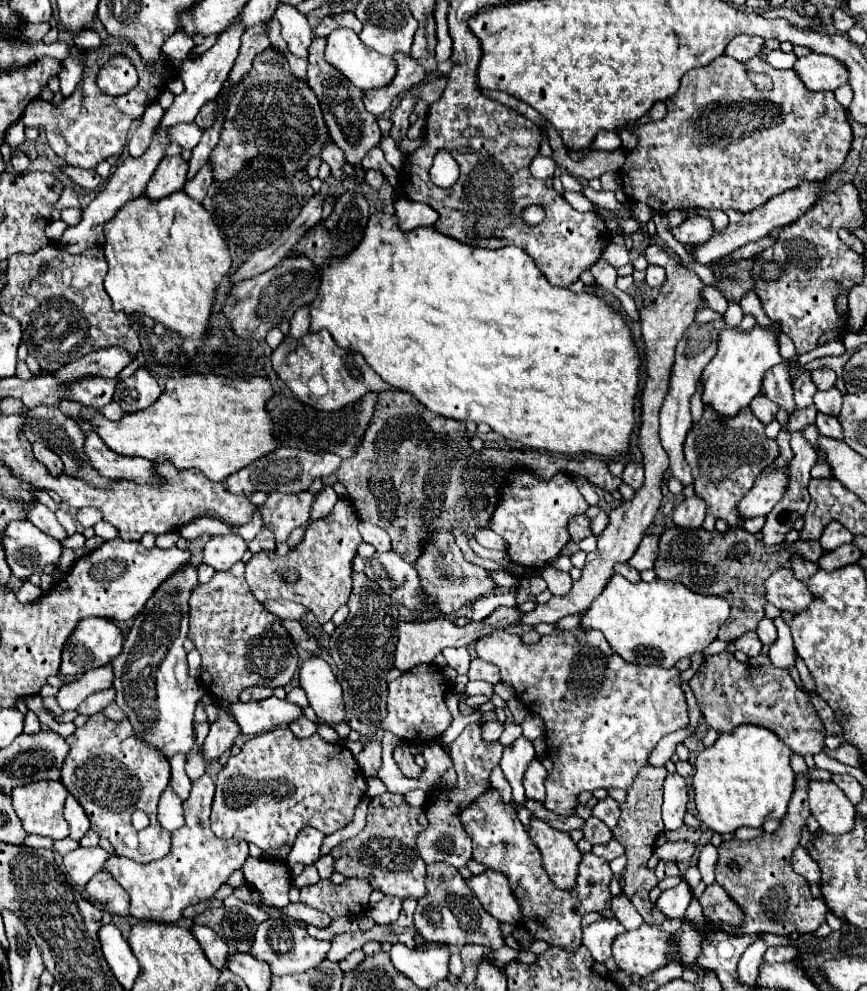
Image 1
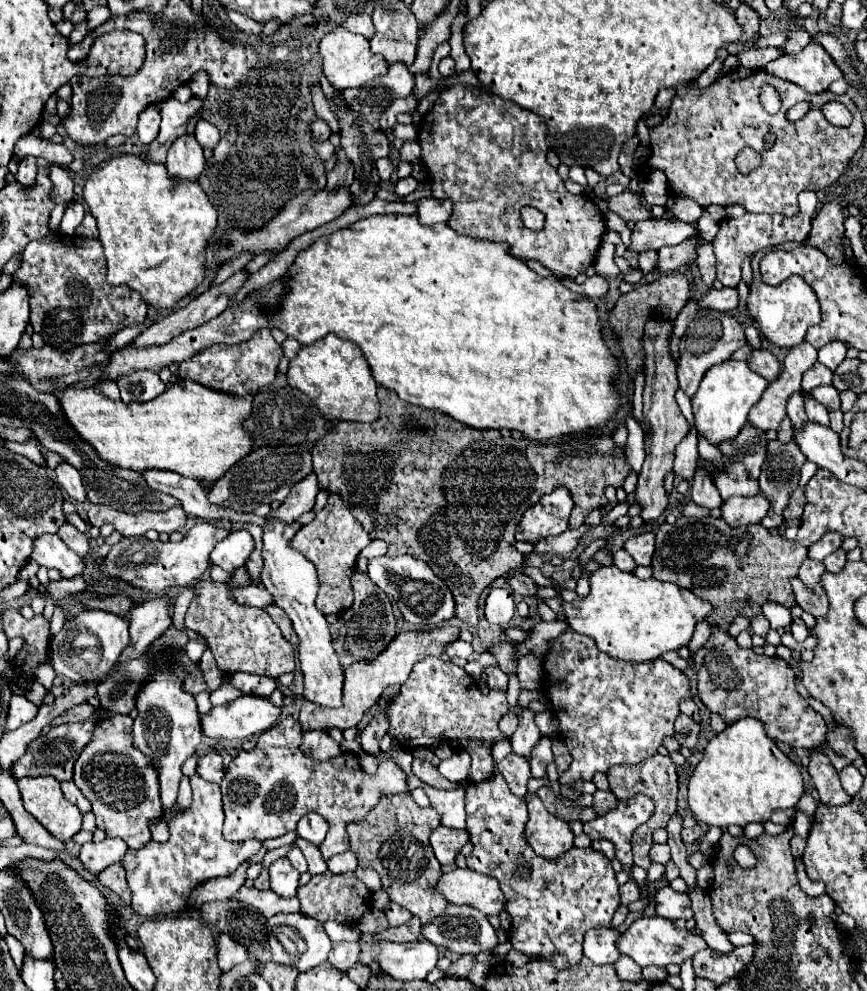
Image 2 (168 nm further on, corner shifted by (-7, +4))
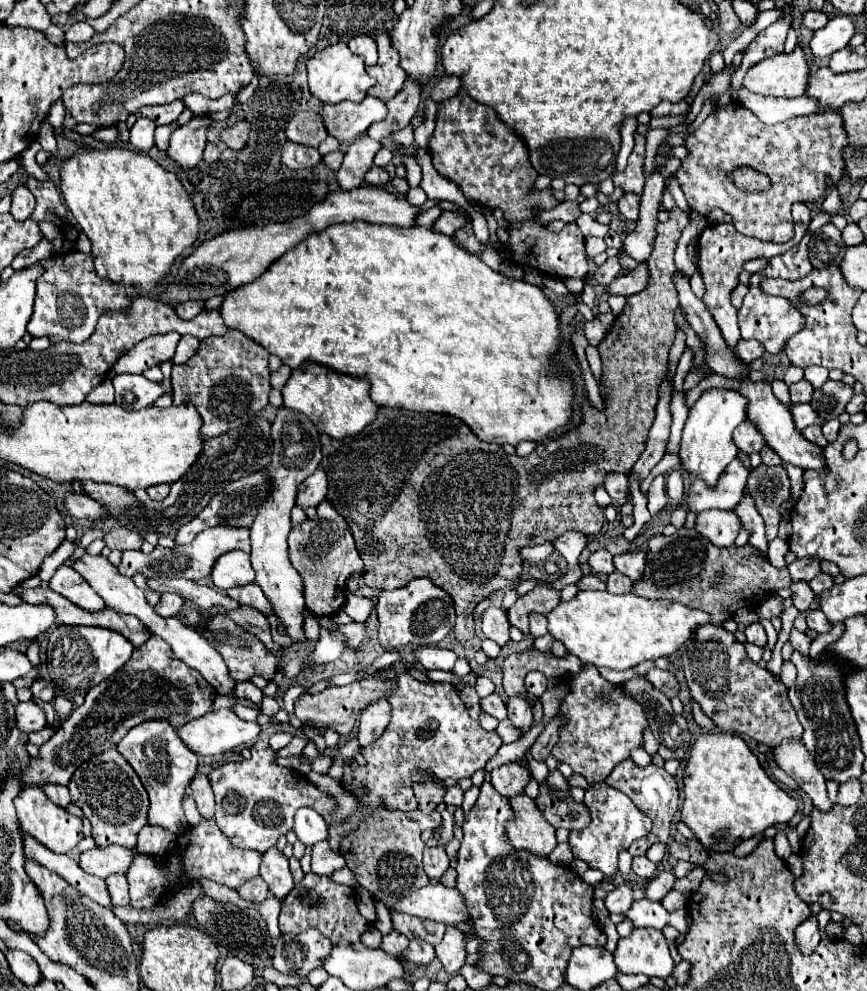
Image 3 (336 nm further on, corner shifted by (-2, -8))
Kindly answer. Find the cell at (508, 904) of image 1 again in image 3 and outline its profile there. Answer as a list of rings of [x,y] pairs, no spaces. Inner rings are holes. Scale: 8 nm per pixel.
[[[428,884],[398,900],[394,908],[442,924],[460,924],[470,920],[462,892],[458,888],[446,888],[444,884]]]

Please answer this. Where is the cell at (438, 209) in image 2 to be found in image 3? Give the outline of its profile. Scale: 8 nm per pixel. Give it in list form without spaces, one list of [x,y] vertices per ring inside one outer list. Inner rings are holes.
[[[444,212],[434,224],[432,224],[432,230],[436,232],[442,232],[446,236],[452,236],[456,232],[458,226],[464,226],[466,222],[472,222],[472,218],[469,214],[454,214],[454,212]]]

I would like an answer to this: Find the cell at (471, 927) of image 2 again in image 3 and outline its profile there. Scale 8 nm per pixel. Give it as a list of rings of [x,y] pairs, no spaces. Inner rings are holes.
[[[448,926],[444,940],[436,946],[436,958],[446,972],[456,974],[466,964],[466,934],[456,926]]]

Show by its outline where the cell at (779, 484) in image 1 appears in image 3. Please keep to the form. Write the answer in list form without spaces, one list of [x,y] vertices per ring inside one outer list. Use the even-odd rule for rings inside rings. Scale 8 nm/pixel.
[[[710,510],[698,514],[696,530],[718,546],[732,546],[742,530],[742,522],[732,510]]]

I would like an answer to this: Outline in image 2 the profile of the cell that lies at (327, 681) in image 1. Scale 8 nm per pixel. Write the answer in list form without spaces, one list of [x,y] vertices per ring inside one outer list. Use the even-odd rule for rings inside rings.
[[[265,520],[263,524],[263,572],[261,580],[267,592],[271,592],[275,604],[285,610],[291,618],[293,630],[299,636],[299,666],[305,676],[305,698],[313,700],[321,706],[337,708],[343,704],[343,668],[339,658],[331,646],[331,634],[325,622],[325,616],[315,608],[317,598],[317,570],[315,566],[301,554],[295,552],[289,542],[301,528],[299,522],[283,524],[281,520]]]

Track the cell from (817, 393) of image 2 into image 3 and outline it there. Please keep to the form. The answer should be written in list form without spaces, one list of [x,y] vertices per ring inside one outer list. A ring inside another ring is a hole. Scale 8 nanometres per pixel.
[[[808,402],[806,404],[794,404],[790,412],[792,412],[794,424],[796,424],[798,430],[804,430],[810,424],[824,424],[824,420],[816,412],[816,408],[812,404],[808,404]]]

